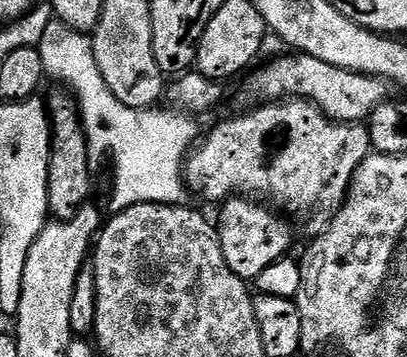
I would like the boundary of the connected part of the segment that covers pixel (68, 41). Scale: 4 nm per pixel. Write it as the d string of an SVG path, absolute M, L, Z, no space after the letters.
M52 21L37 46L41 53L44 72L50 78L52 75L53 78L68 83L63 85L69 88L70 94L79 105L79 117L83 121L83 131L87 134L88 140L104 139L111 146L111 159L115 162L115 188L111 191L114 210L124 211L138 203L182 204L186 200L183 198L189 195L189 188L185 182L185 160L200 138L199 131L195 128L196 120L174 109L157 111L159 109L130 108L123 105L110 91L105 77L101 75L101 69L97 67L90 34L74 31L69 25Z

